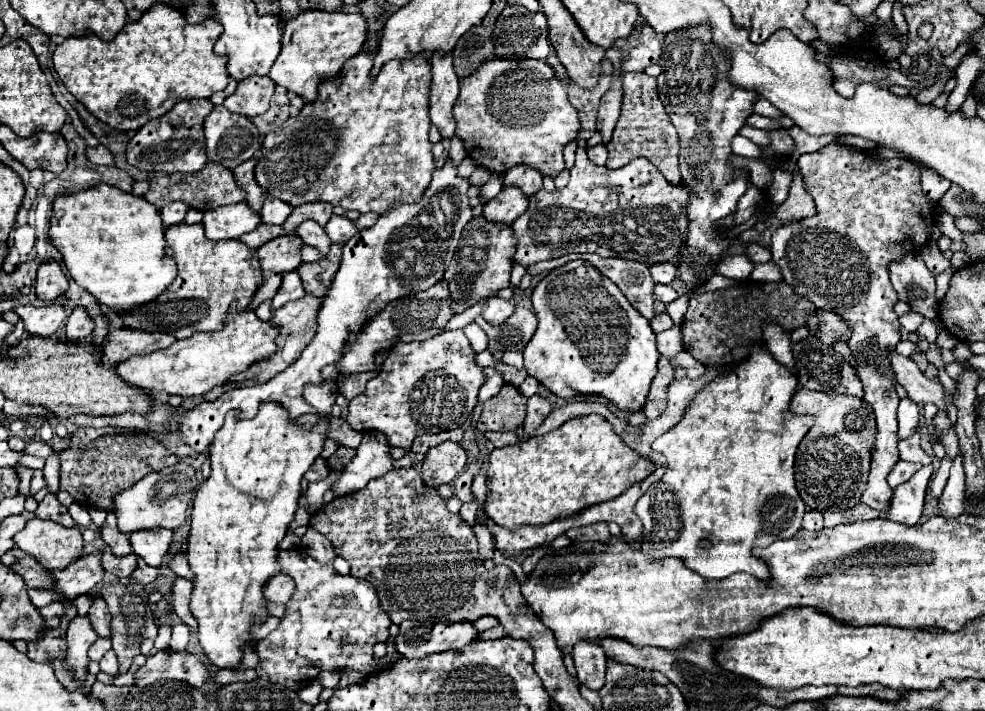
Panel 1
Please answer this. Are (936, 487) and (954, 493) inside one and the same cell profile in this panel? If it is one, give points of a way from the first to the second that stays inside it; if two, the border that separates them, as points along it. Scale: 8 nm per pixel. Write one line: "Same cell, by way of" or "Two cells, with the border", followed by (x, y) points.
Two cells, with the border (936, 501), (940, 498), (940, 495), (944, 493), (944, 489), (946, 488), (948, 479), (950, 478), (950, 467), (952, 467), (952, 461)

